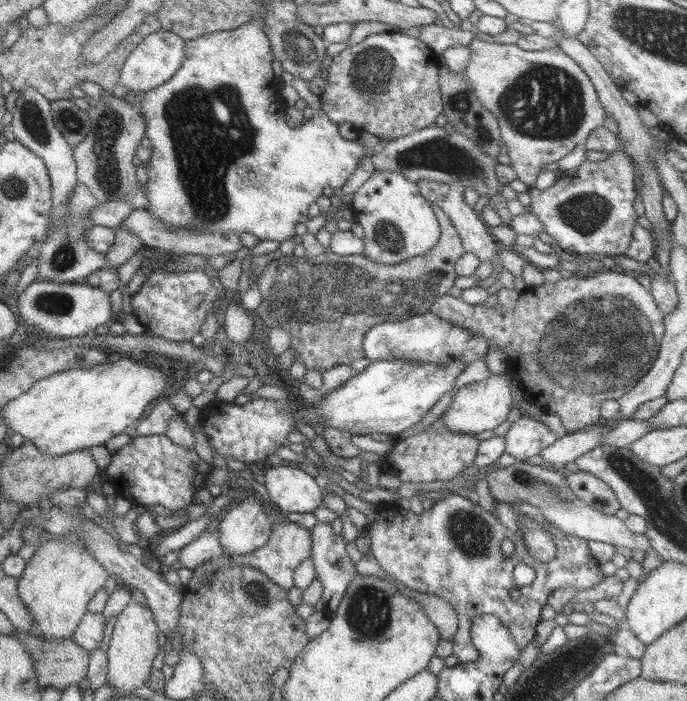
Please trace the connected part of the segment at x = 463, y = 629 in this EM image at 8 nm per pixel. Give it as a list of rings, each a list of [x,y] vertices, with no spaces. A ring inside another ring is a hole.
[[[445,495],[437,500],[433,500],[431,507],[420,514],[413,514],[409,510],[403,510],[398,504],[379,504],[377,508],[377,520],[366,526],[369,533],[369,554],[379,564],[381,572],[385,576],[391,576],[399,584],[407,586],[411,590],[419,591],[423,594],[437,596],[447,601],[457,615],[457,628],[453,636],[449,638],[453,653],[460,663],[471,663],[478,660],[479,654],[471,644],[469,638],[469,627],[473,617],[481,615],[493,615],[503,623],[509,631],[509,635],[515,641],[517,649],[521,650],[527,643],[532,641],[535,625],[541,621],[539,612],[543,604],[547,603],[547,597],[553,590],[563,588],[563,586],[575,586],[575,590],[580,591],[599,583],[603,579],[603,574],[599,570],[598,563],[589,554],[587,542],[583,538],[575,538],[569,534],[551,527],[540,515],[537,508],[529,504],[521,504],[518,509],[511,504],[498,504],[496,512],[490,514],[483,510],[478,504],[473,504],[469,499],[459,495]],[[522,516],[526,516],[534,524],[537,524],[543,531],[551,534],[551,540],[555,544],[555,555],[551,560],[540,563],[527,554],[527,548],[521,537],[520,521]],[[516,564],[524,564],[534,570],[534,579],[527,586],[517,586],[512,579],[512,570]],[[511,590],[517,590],[521,595],[519,599],[513,600],[509,595]]]

